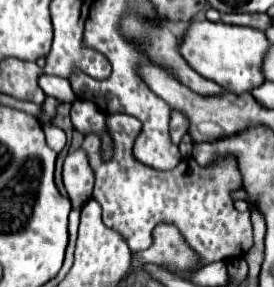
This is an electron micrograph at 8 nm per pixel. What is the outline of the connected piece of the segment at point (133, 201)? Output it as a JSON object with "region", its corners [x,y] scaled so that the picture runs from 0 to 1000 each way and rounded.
{"region":[[[416,394],[416,401],[394,401],[394,449],[401,449],[401,470],[416,484],[416,547],[409,547],[401,568],[380,568],[365,554],[365,477],[358,470],[314,470],[307,491],[299,491],[299,519],[321,533],[321,568],[343,589],[343,617],[350,617],[343,693],[372,721],[372,770],[380,770],[387,791],[431,798],[431,812],[460,833],[467,861],[482,861],[482,868],[547,861],[547,812],[555,812],[562,784],[584,777],[584,770],[606,770],[606,777],[635,777],[657,798],[657,812],[693,847],[693,861],[752,916],[818,909],[818,902],[839,902],[839,895],[883,895],[883,889],[905,882],[905,868],[920,861],[912,739],[861,735],[854,700],[839,686],[839,672],[854,659],[876,659],[876,603],[869,603],[854,547],[803,554],[788,575],[752,582],[752,589],[737,589],[701,547],[679,547],[628,596],[577,596],[577,589],[511,575],[474,540],[474,498],[511,463],[511,422],[504,415],[489,415],[474,401]]]}

